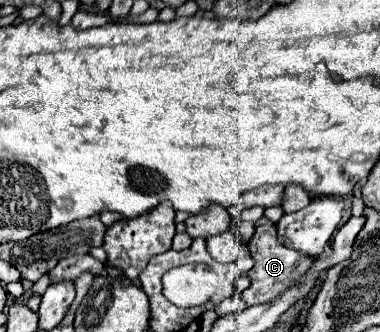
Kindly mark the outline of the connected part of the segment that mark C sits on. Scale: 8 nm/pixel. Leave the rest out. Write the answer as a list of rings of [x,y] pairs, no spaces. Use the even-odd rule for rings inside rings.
[[[262,216],[258,222],[256,222],[256,232],[248,244],[250,248],[250,254],[254,258],[254,268],[248,272],[248,278],[250,278],[250,288],[244,292],[244,300],[248,306],[254,306],[254,304],[264,304],[268,300],[274,300],[284,288],[292,286],[296,280],[300,280],[300,276],[312,266],[312,258],[292,250],[292,248],[286,248],[278,242],[276,238],[276,224],[270,222],[266,216]]]

